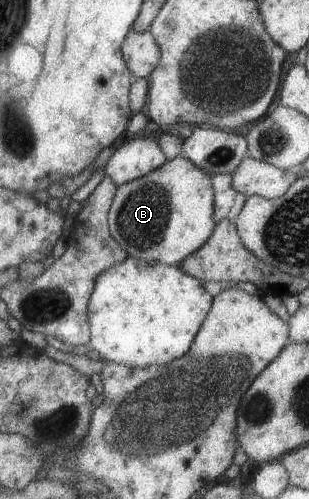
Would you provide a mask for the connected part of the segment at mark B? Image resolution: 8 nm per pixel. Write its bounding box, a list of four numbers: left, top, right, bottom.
[106,154,213,265]

